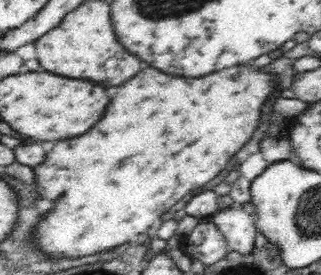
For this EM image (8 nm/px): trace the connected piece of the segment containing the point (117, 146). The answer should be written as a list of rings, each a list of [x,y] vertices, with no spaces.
[[[243,65],[243,73],[235,79],[233,75],[237,71],[237,67],[231,67],[201,79],[183,79],[147,67],[139,71],[137,77],[119,85],[103,119],[95,123],[93,129],[75,139],[57,143],[43,163],[33,167],[36,184],[57,183],[55,187],[65,189],[59,197],[61,203],[57,203],[59,209],[49,209],[45,219],[37,225],[37,233],[33,235],[37,237],[37,250],[49,257],[83,257],[113,249],[147,231],[147,209],[161,215],[193,189],[213,181],[227,167],[229,159],[253,137],[261,123],[263,107],[279,94],[279,77],[275,79],[275,75],[262,68]]]

